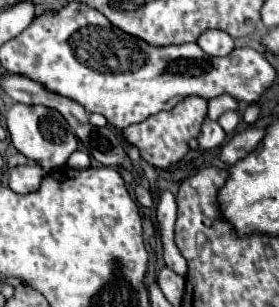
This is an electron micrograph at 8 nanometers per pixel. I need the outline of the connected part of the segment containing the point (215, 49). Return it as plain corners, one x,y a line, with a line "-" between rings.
206,30
198,38
198,46
210,56
228,56
234,50
234,40
222,30

